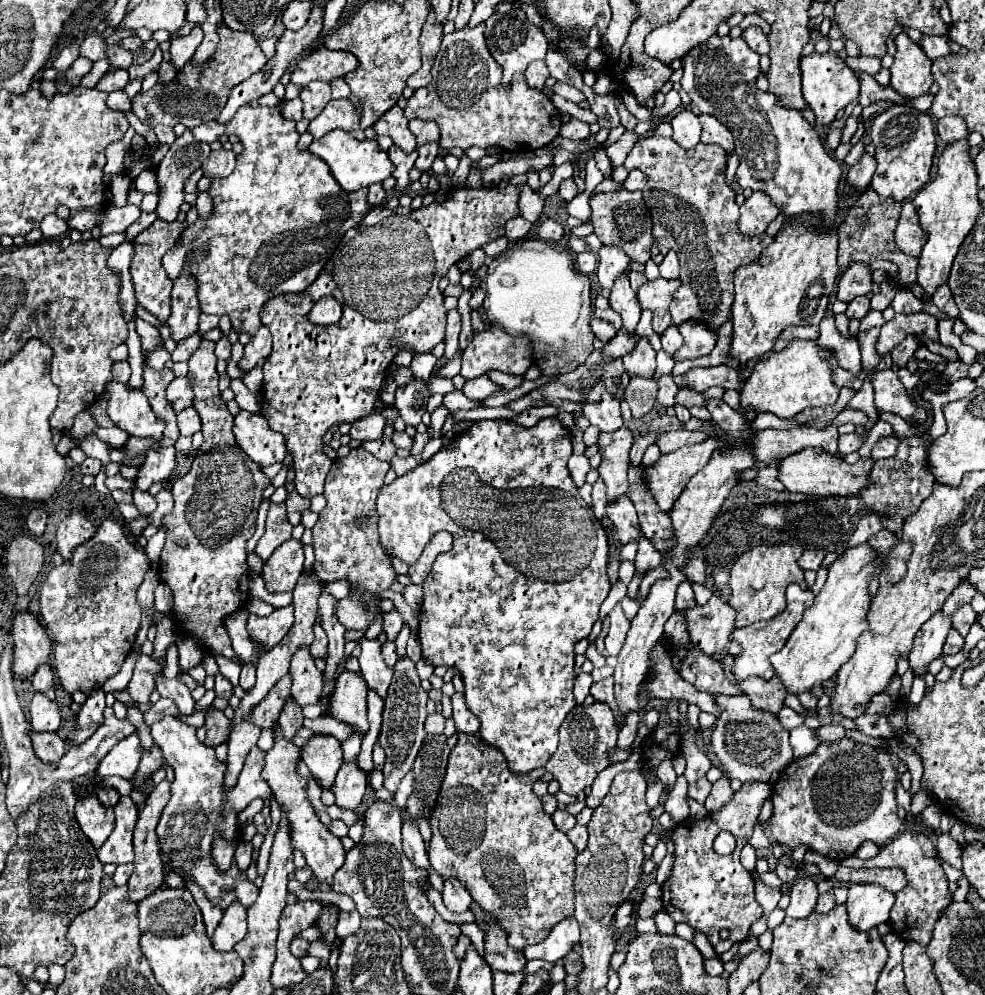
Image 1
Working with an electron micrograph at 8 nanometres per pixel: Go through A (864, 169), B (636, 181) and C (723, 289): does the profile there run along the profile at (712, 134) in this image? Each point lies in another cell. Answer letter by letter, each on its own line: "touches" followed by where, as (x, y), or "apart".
A: apart
B: apart
C: touches (715, 144)

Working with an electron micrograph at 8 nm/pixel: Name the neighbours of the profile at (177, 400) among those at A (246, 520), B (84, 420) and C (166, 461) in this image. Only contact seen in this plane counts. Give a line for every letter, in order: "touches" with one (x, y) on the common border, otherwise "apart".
A: touches (192, 389)
B: apart
C: apart

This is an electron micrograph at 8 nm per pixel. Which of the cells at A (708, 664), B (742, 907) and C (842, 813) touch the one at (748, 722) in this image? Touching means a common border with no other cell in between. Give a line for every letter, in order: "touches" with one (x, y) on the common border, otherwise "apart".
A: touches (729, 695)
B: touches (755, 782)
C: touches (787, 766)

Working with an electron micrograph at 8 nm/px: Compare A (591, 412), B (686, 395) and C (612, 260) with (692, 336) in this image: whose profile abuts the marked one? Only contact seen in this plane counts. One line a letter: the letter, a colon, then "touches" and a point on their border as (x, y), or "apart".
A: apart
B: apart
C: apart

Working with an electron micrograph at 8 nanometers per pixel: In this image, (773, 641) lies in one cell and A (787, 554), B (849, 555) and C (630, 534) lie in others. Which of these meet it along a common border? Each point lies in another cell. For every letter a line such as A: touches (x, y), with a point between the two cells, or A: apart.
A: touches (780, 612)
B: touches (789, 637)
C: apart

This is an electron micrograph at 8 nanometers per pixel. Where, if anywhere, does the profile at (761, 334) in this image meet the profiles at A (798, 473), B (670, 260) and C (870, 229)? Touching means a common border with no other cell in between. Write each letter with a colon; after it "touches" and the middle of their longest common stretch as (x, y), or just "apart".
A: apart
B: apart
C: touches (838, 250)

